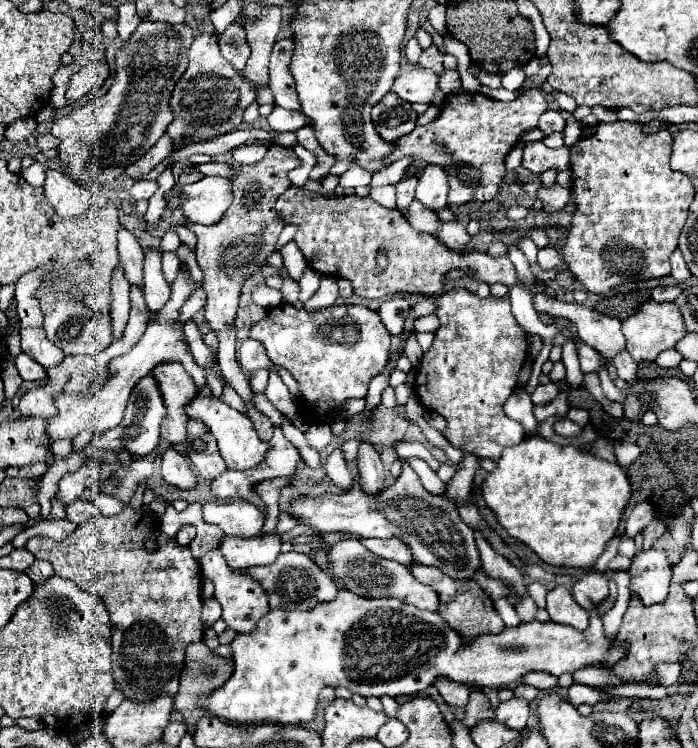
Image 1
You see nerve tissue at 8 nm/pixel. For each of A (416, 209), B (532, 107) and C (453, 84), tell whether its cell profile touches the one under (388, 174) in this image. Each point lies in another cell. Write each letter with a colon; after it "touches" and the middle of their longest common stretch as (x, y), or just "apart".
A: apart
B: touches (401, 159)
C: apart

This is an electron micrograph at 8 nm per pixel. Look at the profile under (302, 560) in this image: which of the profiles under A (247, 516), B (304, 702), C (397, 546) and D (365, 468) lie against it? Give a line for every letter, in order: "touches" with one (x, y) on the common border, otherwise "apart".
A: apart
B: touches (308, 608)
C: apart
D: apart

